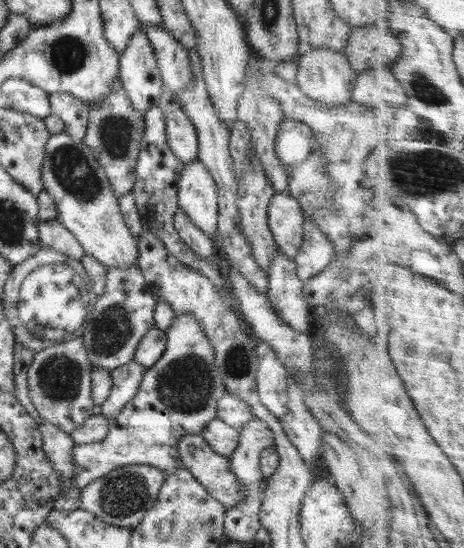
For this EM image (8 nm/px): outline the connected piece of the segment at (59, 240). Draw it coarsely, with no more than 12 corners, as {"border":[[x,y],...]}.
{"border":[[55,219],[38,224],[44,248],[79,260],[78,240]]}

